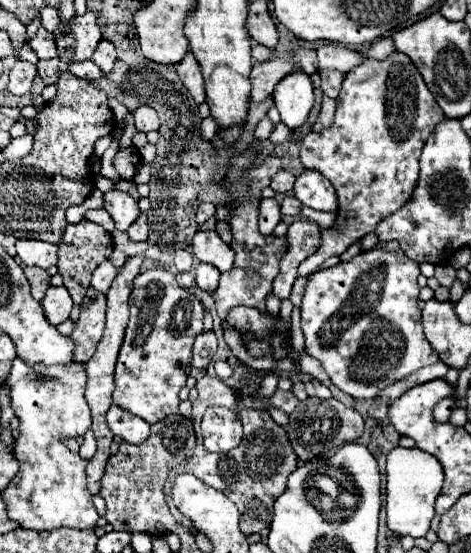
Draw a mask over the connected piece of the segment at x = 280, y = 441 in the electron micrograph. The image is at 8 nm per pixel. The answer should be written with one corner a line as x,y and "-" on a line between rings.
245,411
241,419
245,427
245,439
239,447
231,449
225,455
209,453
203,447
203,439
199,437
191,459
183,461
177,469
173,469
167,482
173,482
179,473
193,473
203,483
219,489
237,505
241,513
241,531
245,535
253,535
259,533
263,527
269,527
273,517
273,503
285,491
289,473
297,469
297,455
289,445
285,429
273,423
267,411

